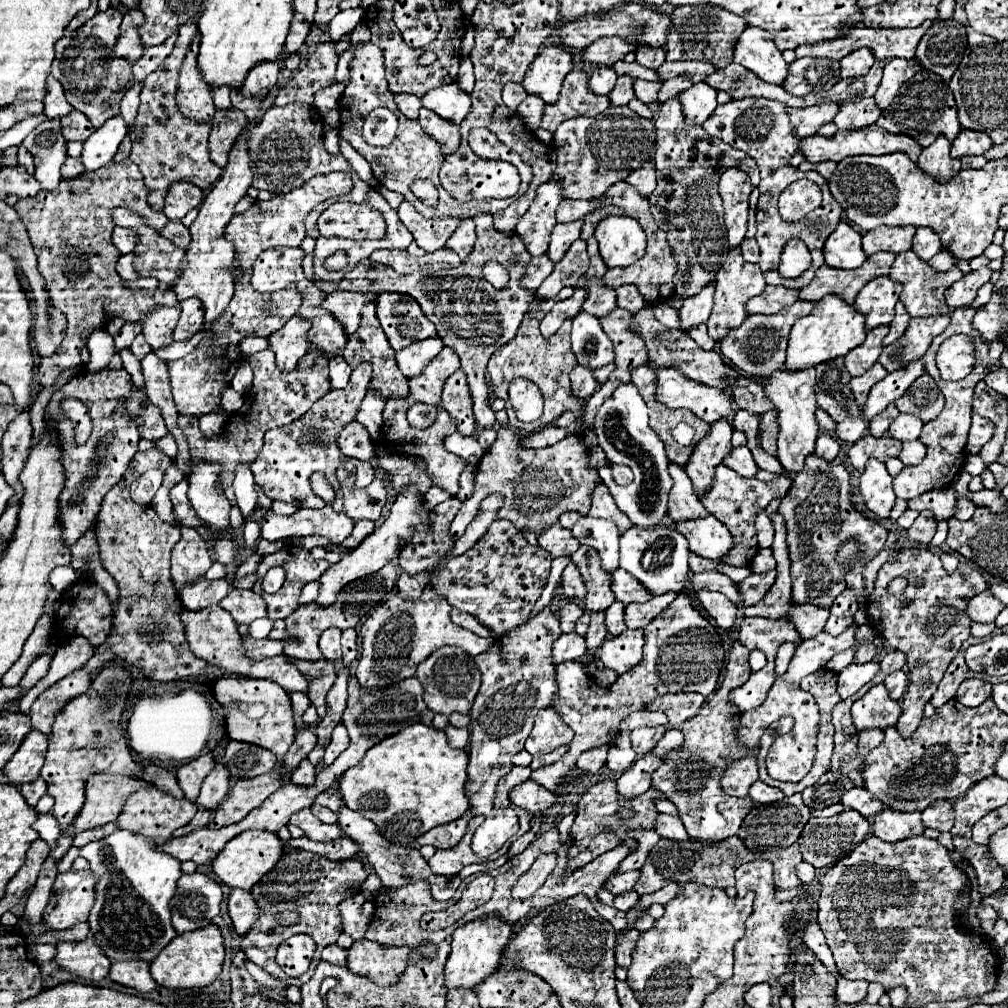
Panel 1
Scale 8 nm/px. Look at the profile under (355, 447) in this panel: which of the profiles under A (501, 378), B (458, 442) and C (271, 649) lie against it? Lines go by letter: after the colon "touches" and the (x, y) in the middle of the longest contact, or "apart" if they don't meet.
A: apart
B: apart
C: apart

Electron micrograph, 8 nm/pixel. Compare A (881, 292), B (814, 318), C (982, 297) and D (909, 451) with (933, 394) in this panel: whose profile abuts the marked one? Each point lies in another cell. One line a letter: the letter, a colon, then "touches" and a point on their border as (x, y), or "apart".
A: apart
B: apart
C: apart
D: apart

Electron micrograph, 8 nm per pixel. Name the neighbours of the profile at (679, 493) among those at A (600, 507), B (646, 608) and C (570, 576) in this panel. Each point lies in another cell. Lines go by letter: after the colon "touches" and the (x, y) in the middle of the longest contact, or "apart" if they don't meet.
A: apart
B: apart
C: apart

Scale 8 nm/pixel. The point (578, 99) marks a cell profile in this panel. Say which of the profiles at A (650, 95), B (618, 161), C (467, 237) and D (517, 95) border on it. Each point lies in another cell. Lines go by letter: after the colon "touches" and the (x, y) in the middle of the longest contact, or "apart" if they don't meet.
A: apart
B: touches (582, 115)
C: apart
D: apart

